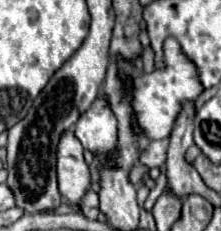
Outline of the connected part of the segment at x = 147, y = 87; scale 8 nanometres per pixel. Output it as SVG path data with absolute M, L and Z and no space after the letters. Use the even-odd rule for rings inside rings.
M167 38L163 44L165 50L165 62L167 68L165 70L155 70L153 74L141 74L135 78L133 86L133 110L137 114L137 122L143 128L145 136L149 140L163 140L171 134L173 122L181 110L181 104L185 100L195 100L201 94L201 84L197 78L197 70L195 66L189 62L189 58L183 54L181 46L177 44L177 40Z

